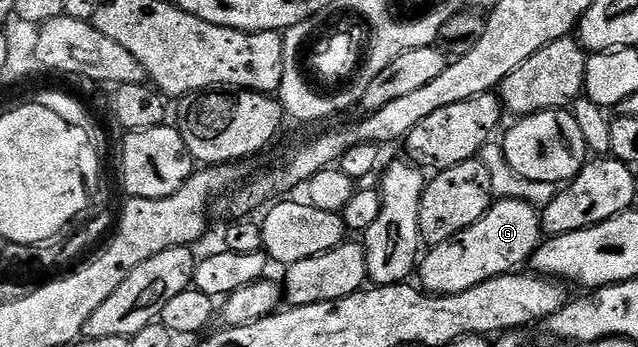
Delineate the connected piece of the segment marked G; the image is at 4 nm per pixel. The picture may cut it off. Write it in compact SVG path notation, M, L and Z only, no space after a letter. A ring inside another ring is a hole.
M495 199L480 222L468 226L468 230L460 230L448 242L433 245L421 257L421 287L431 296L464 294L464 290L472 290L472 286L480 286L488 278L521 269L542 239L542 218L537 207L522 200Z

